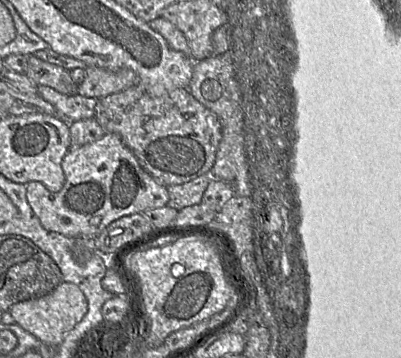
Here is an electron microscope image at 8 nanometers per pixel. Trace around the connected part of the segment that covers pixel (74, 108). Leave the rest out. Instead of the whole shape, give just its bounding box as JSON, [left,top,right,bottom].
[38,86,98,125]

